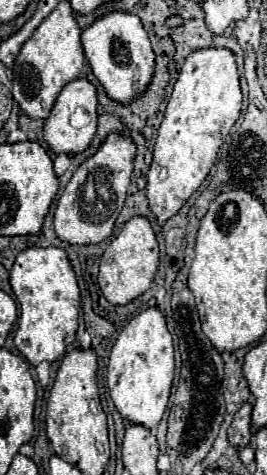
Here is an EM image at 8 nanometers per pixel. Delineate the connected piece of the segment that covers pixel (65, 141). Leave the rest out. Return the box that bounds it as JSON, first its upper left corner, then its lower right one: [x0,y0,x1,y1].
[44,77,98,155]

